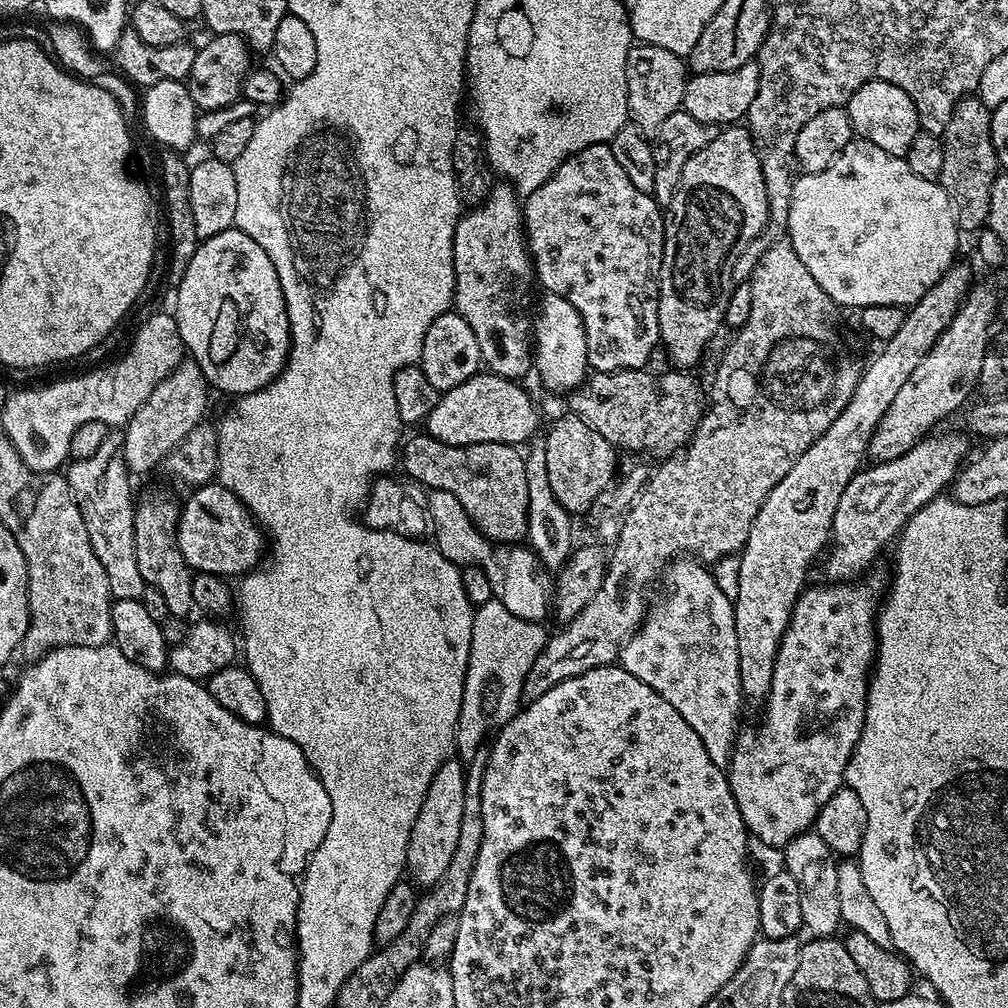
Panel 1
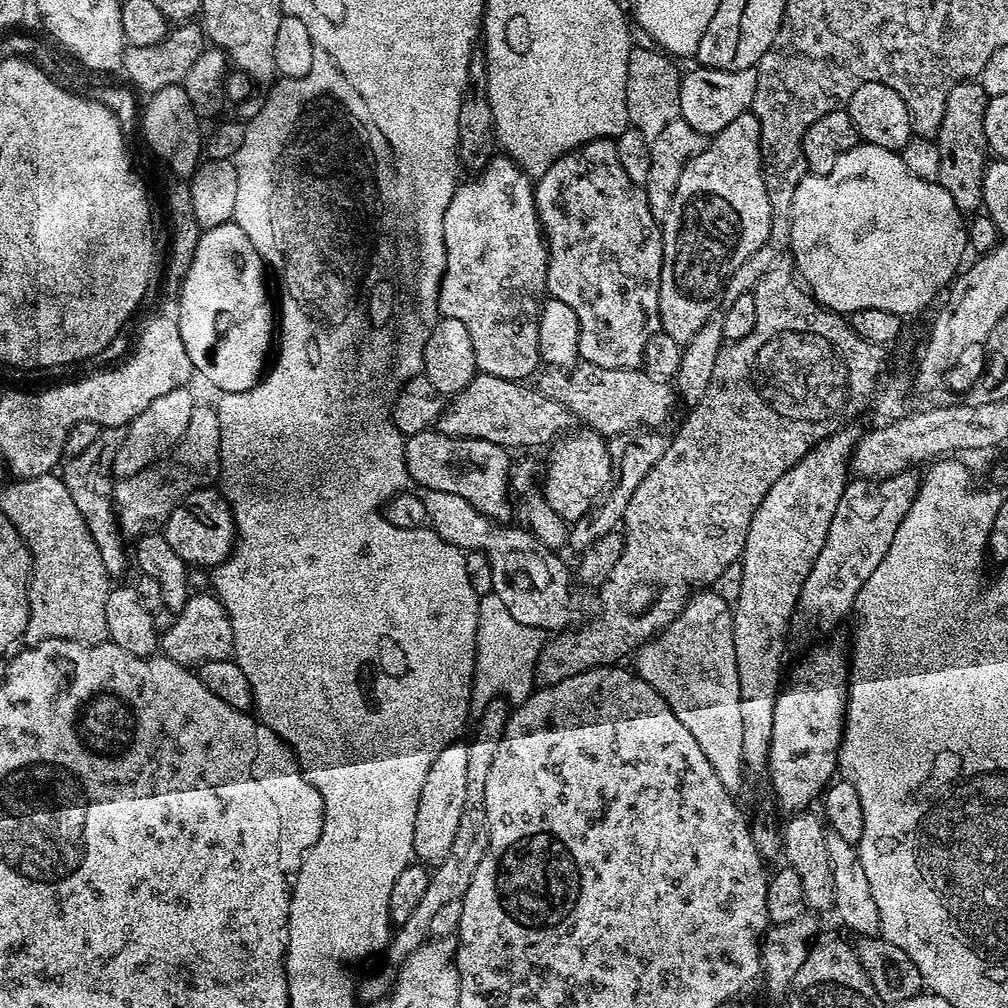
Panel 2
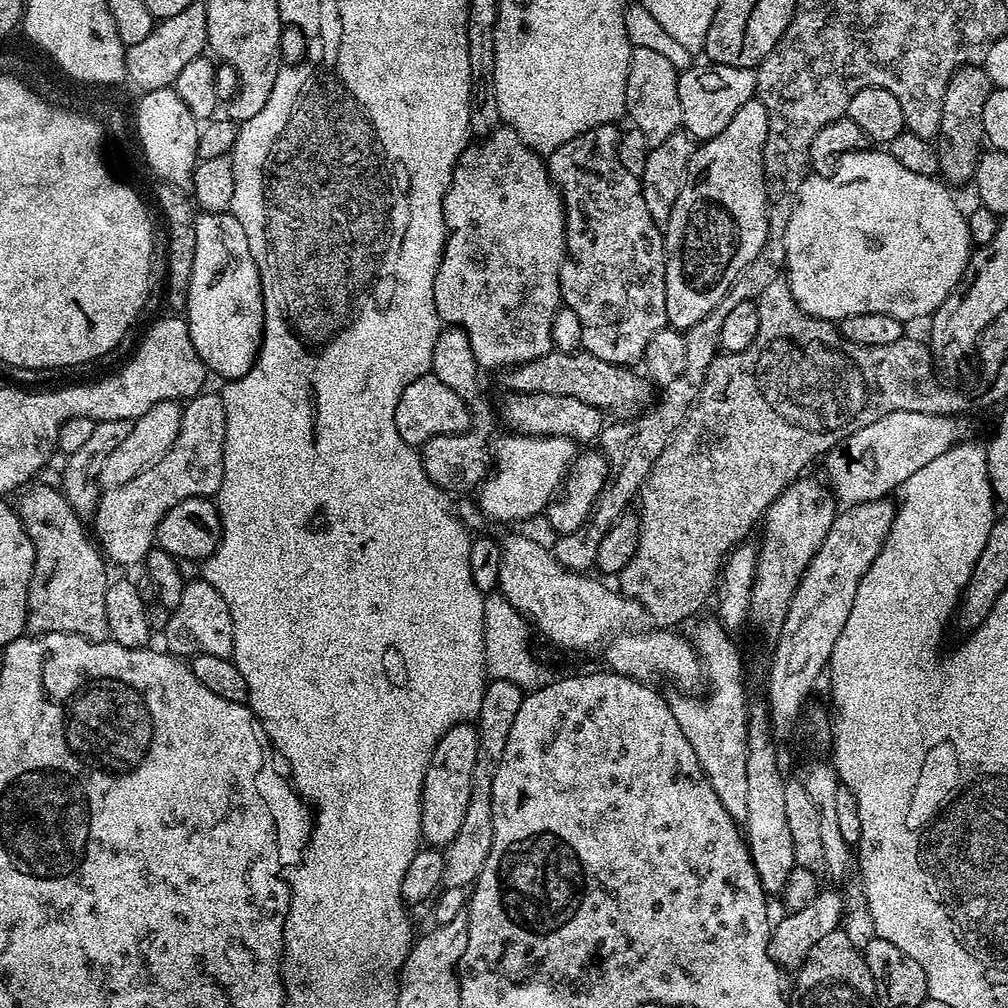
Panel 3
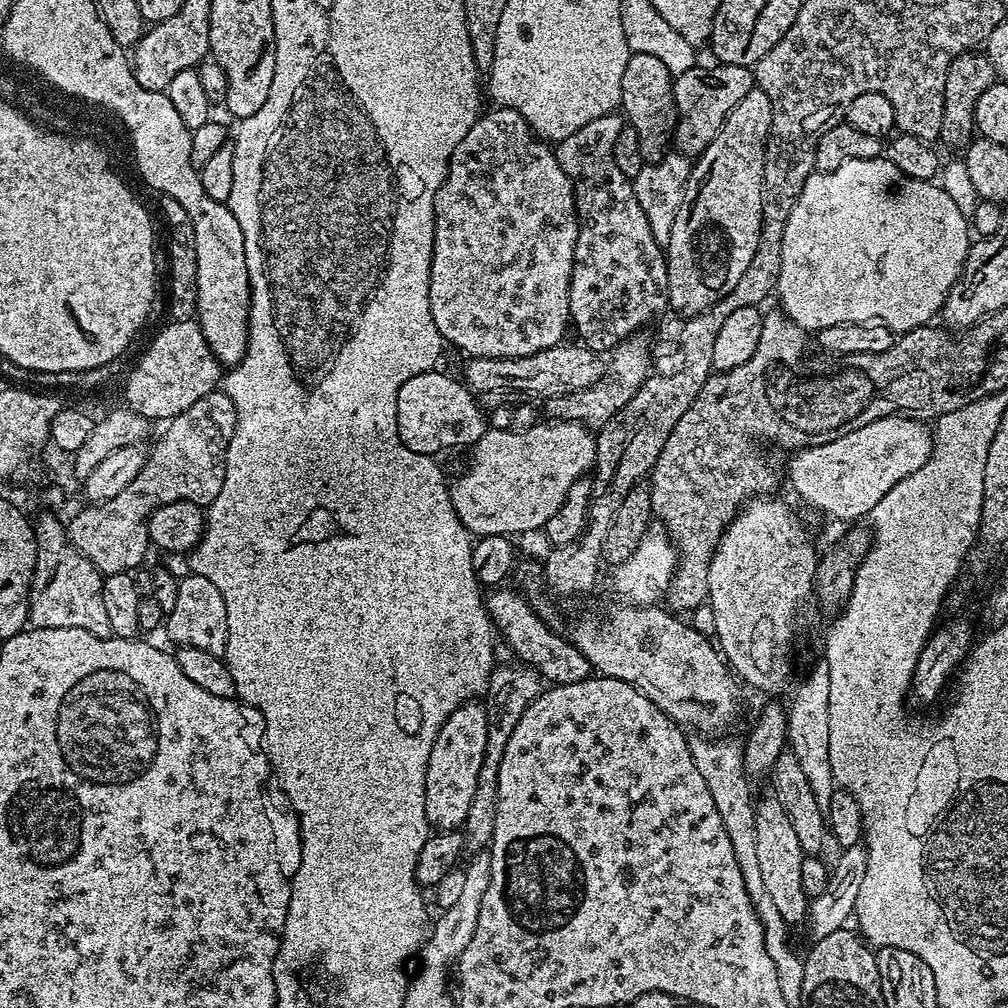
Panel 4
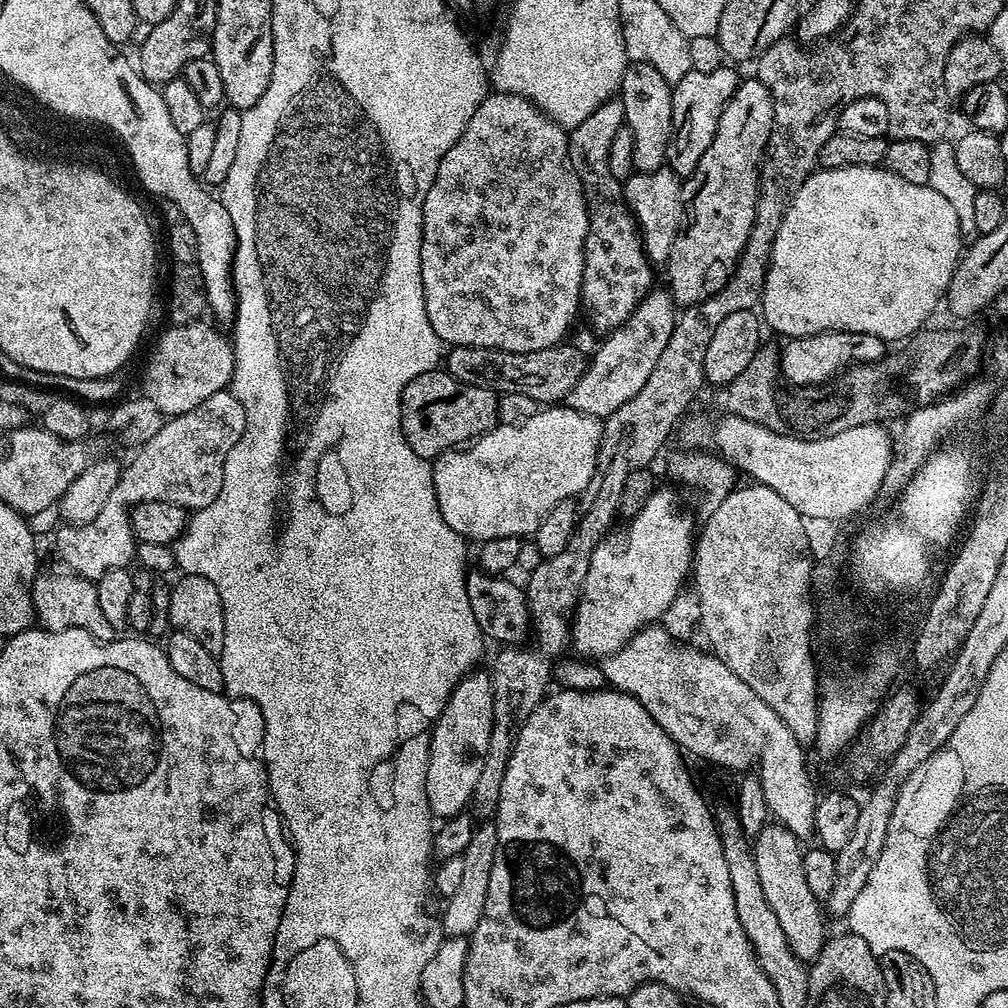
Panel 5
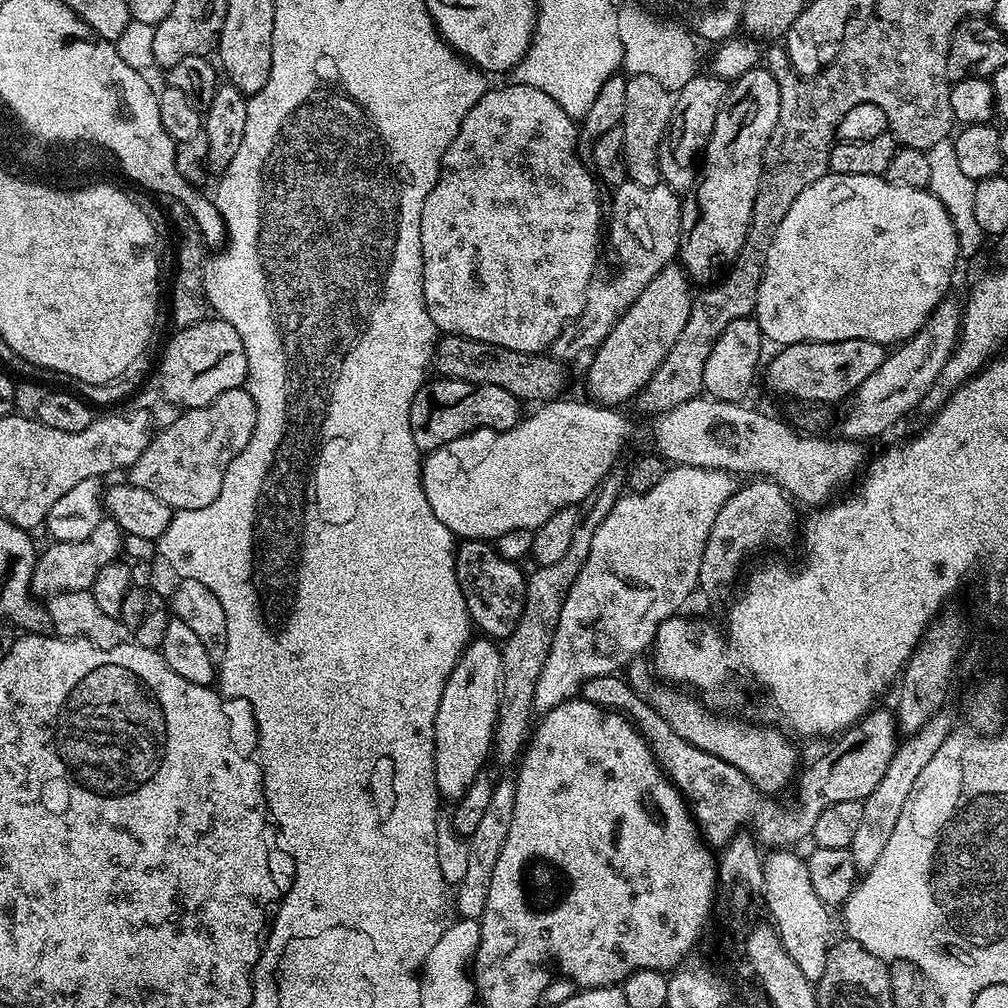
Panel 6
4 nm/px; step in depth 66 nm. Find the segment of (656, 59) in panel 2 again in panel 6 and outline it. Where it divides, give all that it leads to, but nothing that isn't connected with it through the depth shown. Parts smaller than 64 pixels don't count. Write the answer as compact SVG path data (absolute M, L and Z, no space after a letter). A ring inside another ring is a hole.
M629 75L626 79L626 114L624 115L624 161L628 179L638 186L654 186L660 179L660 143L668 134L672 117L673 93L662 82L645 76Z

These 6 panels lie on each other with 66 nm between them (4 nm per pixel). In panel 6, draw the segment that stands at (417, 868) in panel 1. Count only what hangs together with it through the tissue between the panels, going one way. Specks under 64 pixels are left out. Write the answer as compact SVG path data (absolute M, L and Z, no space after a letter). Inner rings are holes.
M473 638L469 640L464 653L458 658L446 686L442 690L442 698L436 704L436 717L434 718L434 774L436 775L436 791L445 801L455 802L460 799L462 794L474 782L474 778L481 775L484 763L489 763L490 753L492 750L492 737L496 734L496 719L498 718L498 702L500 701L500 675L502 674L502 658L500 657L501 645L491 638Z

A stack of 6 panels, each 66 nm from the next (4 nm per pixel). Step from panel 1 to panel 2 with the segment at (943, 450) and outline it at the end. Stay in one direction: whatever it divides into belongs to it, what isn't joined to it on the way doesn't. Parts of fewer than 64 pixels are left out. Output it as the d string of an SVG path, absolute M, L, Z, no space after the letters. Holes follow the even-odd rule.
M912 470L899 472L896 476L888 476L886 479L876 483L863 478L856 478L844 489L842 498L838 502L838 510L834 510L834 519L830 521L830 530L826 534L826 542L822 546L821 552L818 553L818 558L814 558L814 566L802 586L802 594L800 595L800 603L798 605L799 623L801 620L806 627L813 628L816 632L832 632L847 616L850 616L850 613L856 606L858 590L862 590L862 586L866 586L866 578L870 578L870 574L874 574L874 570L878 570L878 562L882 562L882 558L886 558L886 550L890 550L890 542L894 542L894 534L898 534L898 526L902 526L902 518L906 518L906 514L916 498L916 491L920 488L921 477L919 475L915 476L914 473L915 471Z

